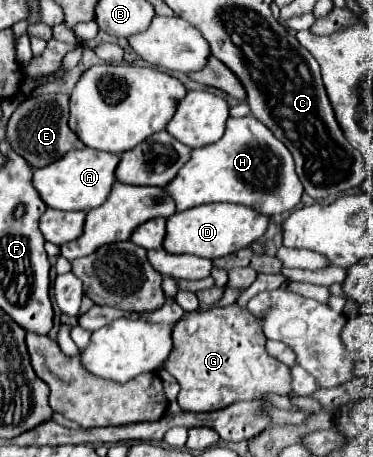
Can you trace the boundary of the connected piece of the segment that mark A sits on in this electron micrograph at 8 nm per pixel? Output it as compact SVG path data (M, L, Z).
M94 148L72 150L64 158L38 168L34 172L34 186L40 192L40 198L48 204L48 208L56 210L90 210L104 204L114 182L116 182L116 166L118 156L112 152L100 152Z

